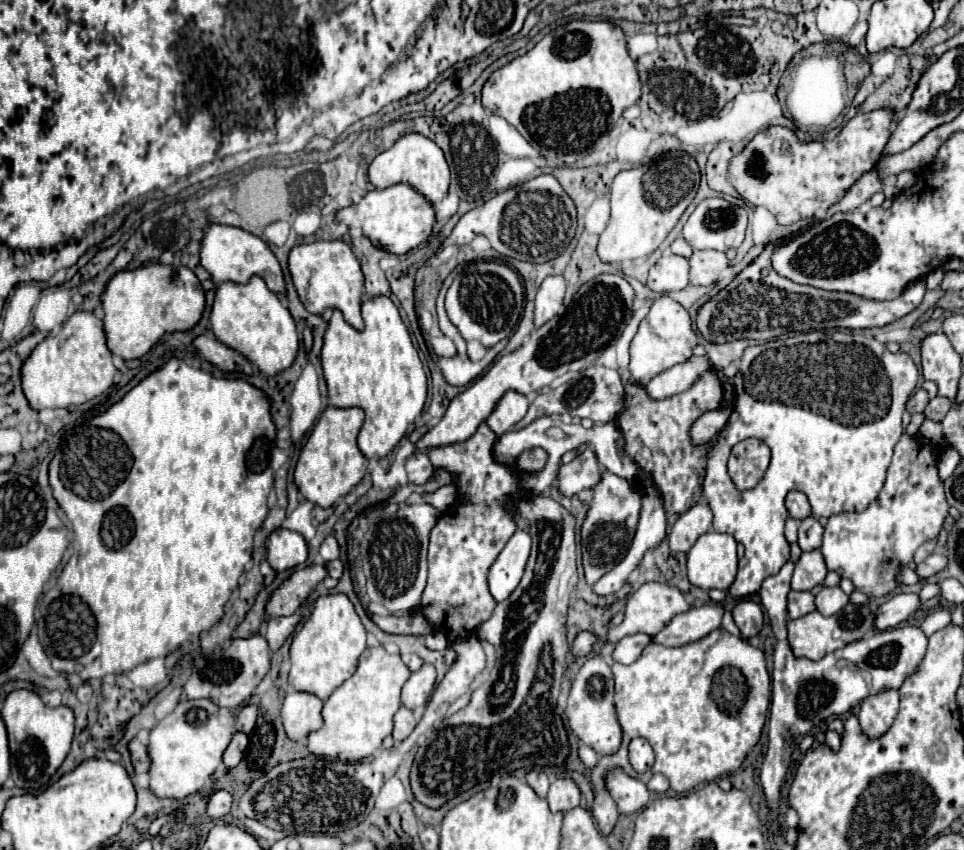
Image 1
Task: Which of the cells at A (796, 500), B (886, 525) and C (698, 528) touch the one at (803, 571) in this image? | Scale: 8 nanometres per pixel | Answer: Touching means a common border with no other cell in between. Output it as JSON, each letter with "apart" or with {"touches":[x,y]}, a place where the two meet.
{"A":"apart","B":{"touches":[824,559]},"C":"apart"}

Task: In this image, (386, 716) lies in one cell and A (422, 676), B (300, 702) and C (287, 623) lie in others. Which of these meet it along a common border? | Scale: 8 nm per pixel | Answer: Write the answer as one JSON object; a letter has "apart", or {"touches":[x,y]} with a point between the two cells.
{"A":{"touches":[402,687]},"B":{"touches":[322,721]},"C":"apart"}

